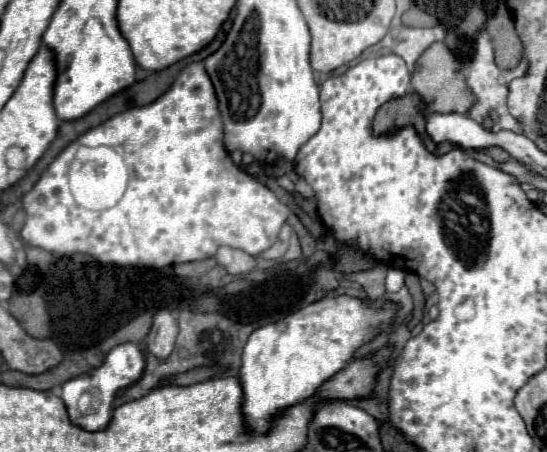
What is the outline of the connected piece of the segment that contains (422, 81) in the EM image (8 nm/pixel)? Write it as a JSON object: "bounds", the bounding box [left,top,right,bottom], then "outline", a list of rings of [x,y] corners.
{"bounds":[413,42,475,114],"outline":[[[435,42],[417,60],[417,68],[413,74],[413,88],[423,98],[429,112],[467,114],[471,110],[475,98],[473,98],[473,92],[469,90],[469,86],[461,74],[461,68],[463,68],[463,64],[455,58],[455,54],[447,48],[445,42]]]}

